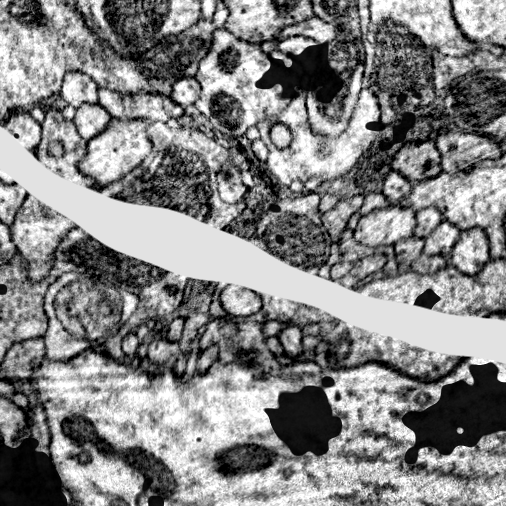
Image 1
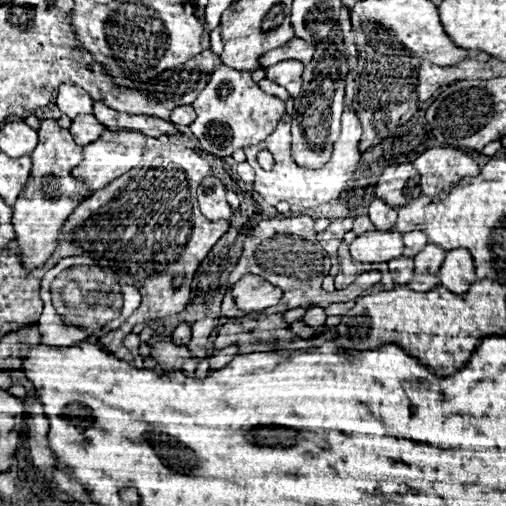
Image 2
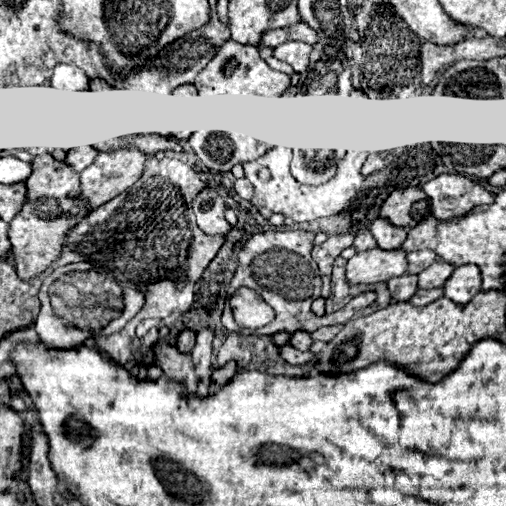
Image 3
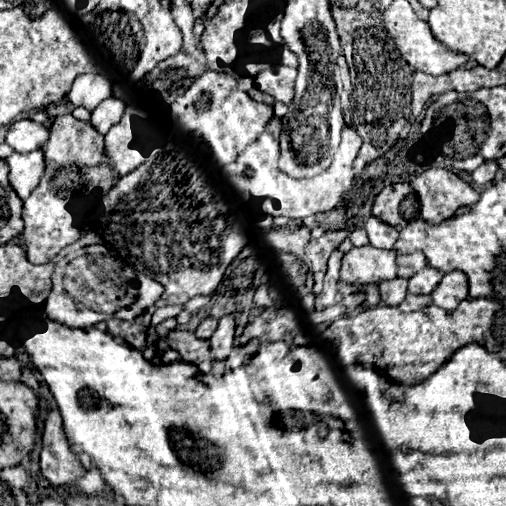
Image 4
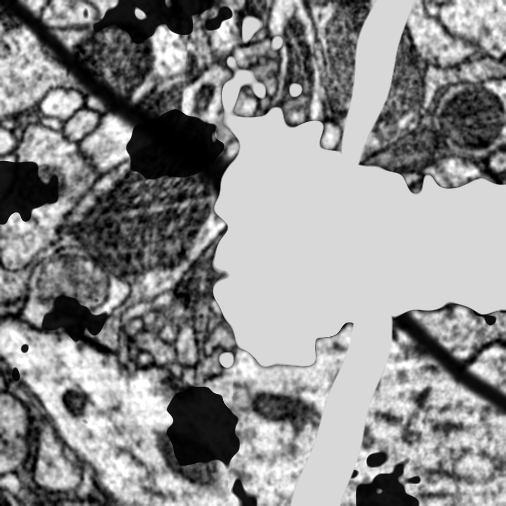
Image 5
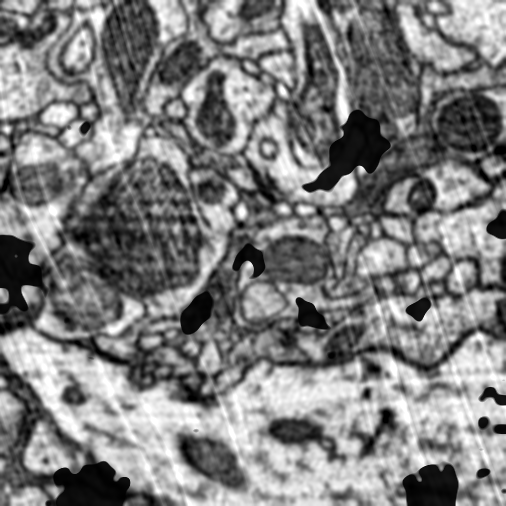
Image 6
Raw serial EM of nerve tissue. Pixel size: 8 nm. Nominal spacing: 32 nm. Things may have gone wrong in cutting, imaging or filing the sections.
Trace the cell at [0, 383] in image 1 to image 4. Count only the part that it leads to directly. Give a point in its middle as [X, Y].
[9, 369]

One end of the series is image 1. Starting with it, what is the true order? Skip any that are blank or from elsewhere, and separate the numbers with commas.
1, 2, 3, 4, 5, 6

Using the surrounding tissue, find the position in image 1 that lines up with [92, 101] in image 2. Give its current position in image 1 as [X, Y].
[96, 86]

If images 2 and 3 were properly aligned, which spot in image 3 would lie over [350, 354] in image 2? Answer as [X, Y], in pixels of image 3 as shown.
[338, 375]

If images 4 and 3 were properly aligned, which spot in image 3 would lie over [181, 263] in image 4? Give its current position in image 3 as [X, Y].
[158, 277]

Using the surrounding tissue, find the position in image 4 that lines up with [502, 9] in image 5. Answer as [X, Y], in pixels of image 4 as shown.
[495, 18]

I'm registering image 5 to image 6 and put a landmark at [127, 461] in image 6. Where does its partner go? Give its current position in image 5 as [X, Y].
[123, 470]

